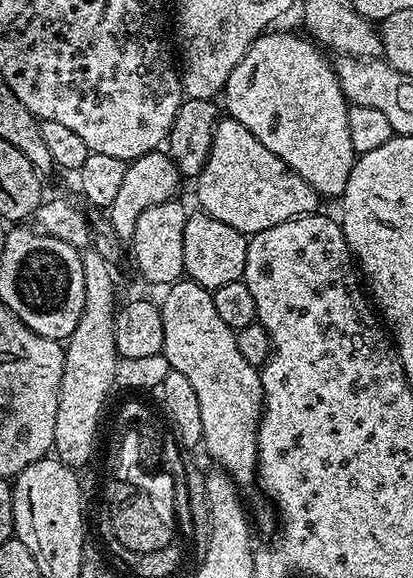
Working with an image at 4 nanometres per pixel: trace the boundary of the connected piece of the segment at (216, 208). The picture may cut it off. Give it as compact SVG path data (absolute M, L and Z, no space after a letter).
M230 118L220 119L211 135L211 149L207 151L207 161L200 170L195 184L195 196L199 199L198 207L208 216L217 218L217 222L225 222L225 226L233 226L233 230L244 234L254 234L261 230L269 230L269 226L277 226L277 222L292 220L298 216L310 216L321 203L319 193L301 178L301 174L293 171L288 164L281 162L273 150L265 150L265 146L241 122Z

